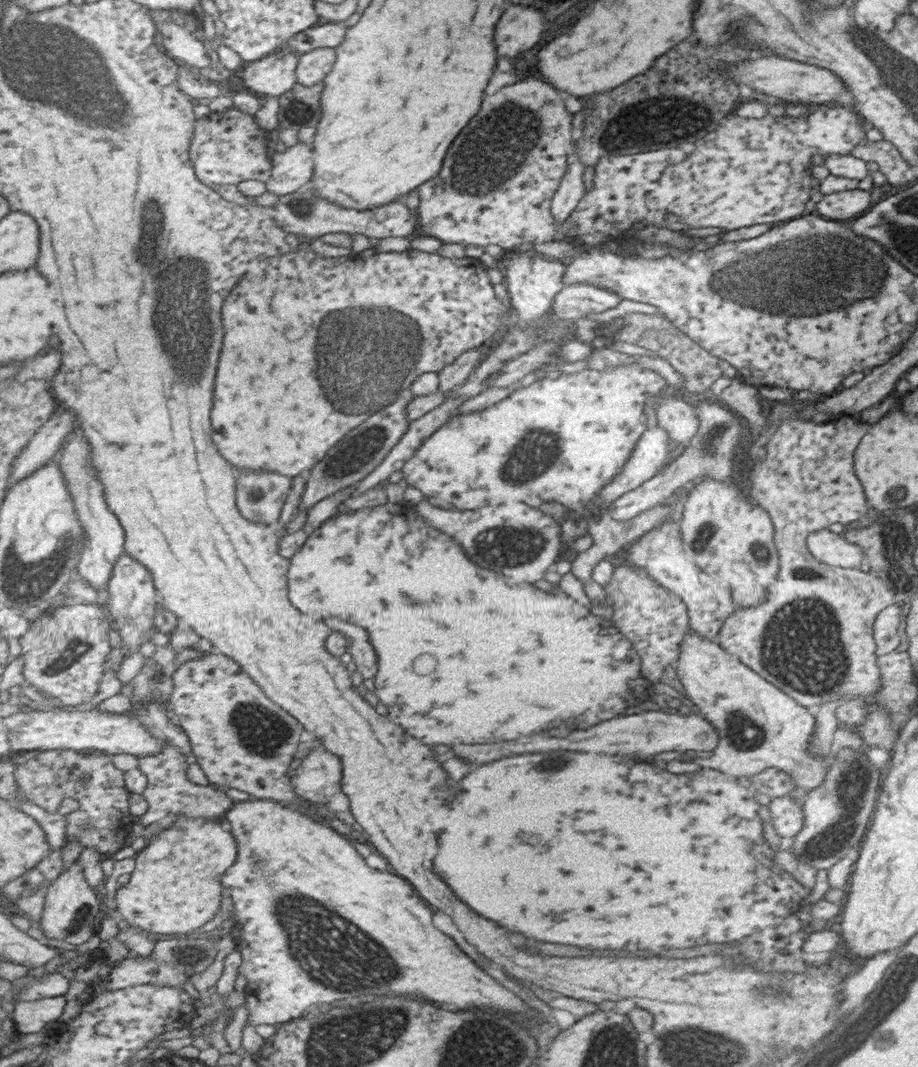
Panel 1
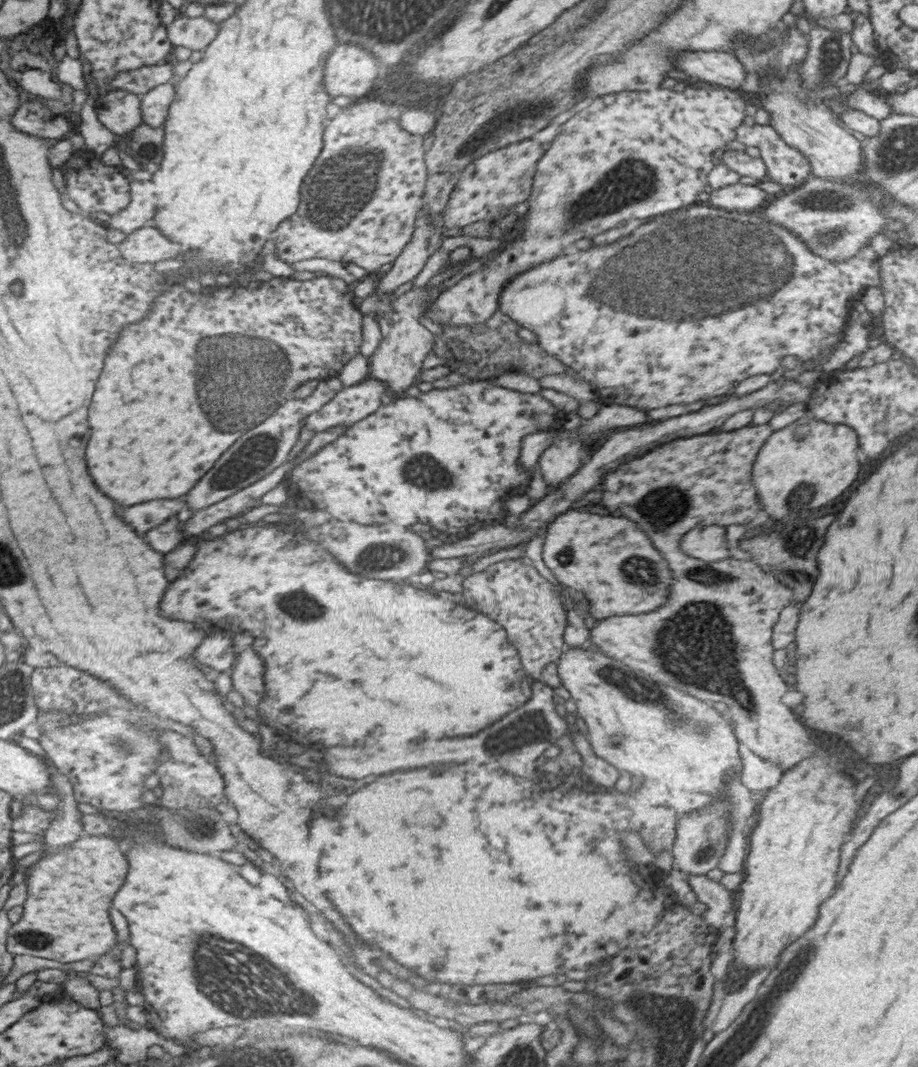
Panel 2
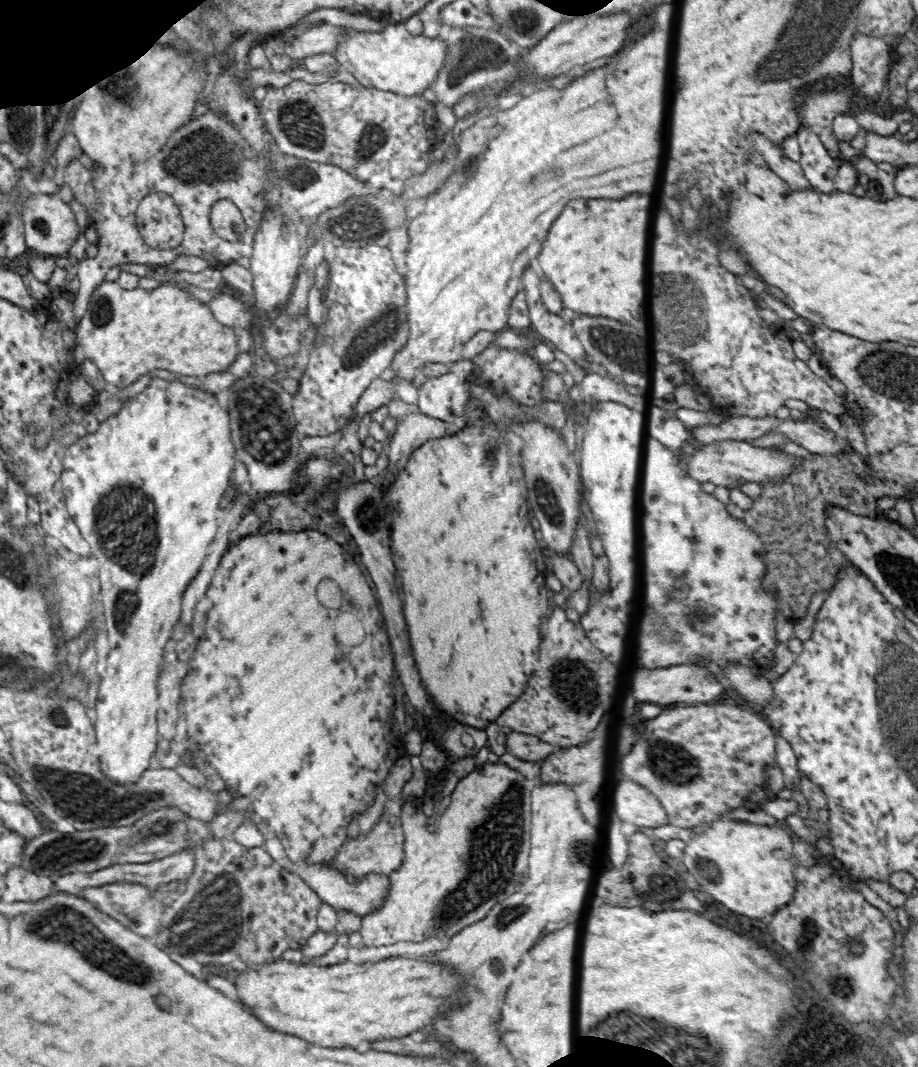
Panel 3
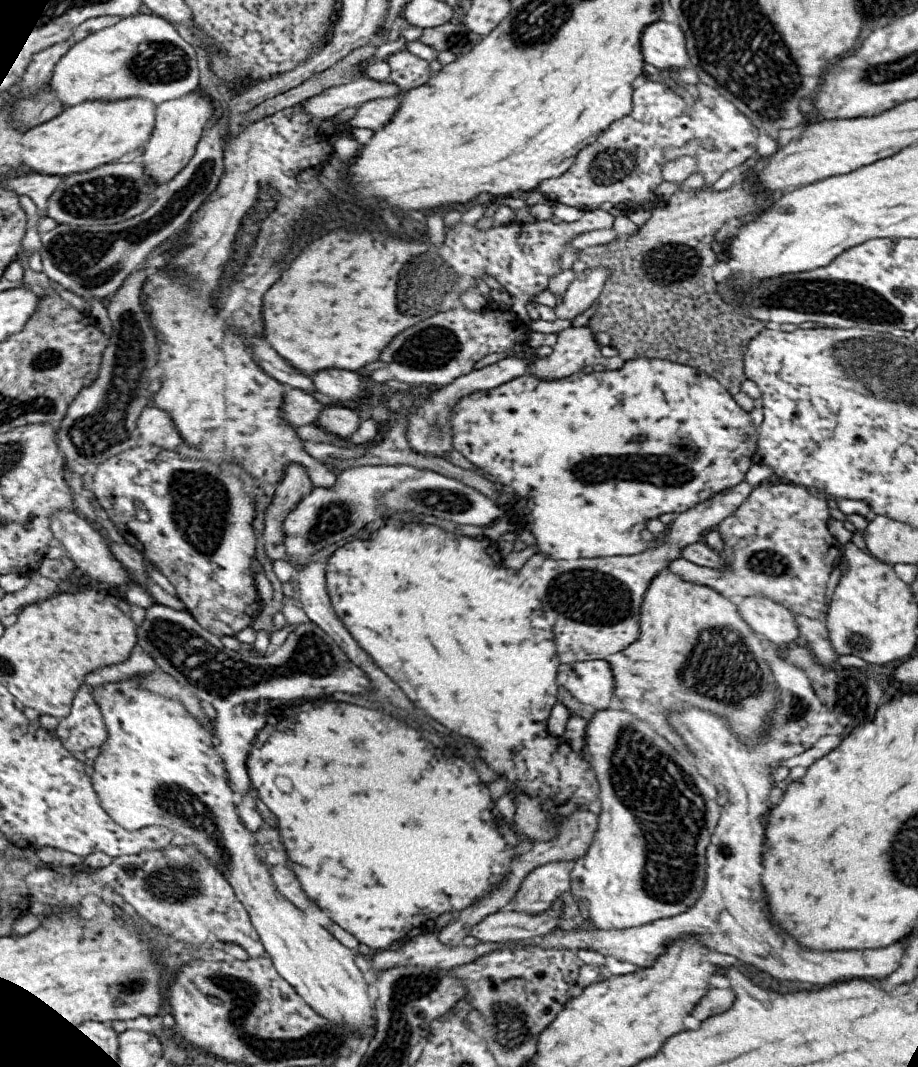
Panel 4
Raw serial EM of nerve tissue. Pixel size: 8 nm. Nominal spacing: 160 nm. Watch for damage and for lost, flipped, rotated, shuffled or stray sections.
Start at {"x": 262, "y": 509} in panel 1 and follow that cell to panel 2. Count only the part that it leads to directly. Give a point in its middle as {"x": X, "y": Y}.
{"x": 149, "y": 515}

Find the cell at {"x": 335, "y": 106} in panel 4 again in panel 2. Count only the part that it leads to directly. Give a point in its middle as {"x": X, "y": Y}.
{"x": 145, "y": 200}

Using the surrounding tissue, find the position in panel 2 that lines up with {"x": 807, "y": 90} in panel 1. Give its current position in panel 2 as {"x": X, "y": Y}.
{"x": 684, "y": 68}

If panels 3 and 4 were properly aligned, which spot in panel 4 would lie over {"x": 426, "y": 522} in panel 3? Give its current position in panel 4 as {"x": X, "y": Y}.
{"x": 379, "y": 621}

